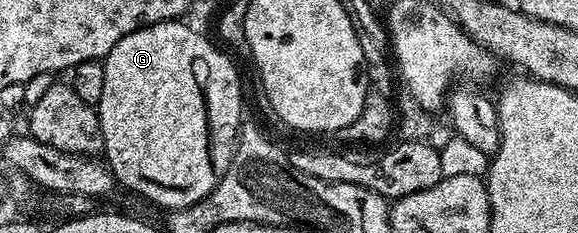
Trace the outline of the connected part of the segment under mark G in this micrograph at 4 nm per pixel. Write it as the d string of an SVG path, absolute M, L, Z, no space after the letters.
M171 20L168 22L157 22L151 26L139 26L128 36L124 36L108 52L102 67L104 68L104 93L100 96L98 105L98 119L102 129L102 148L105 161L110 170L114 173L119 187L127 186L130 190L135 190L142 198L147 198L150 202L155 202L158 206L163 206L163 211L183 210L200 200L204 200L216 188L220 177L219 167L214 167L214 158L229 160L234 157L234 149L238 146L238 136L244 125L242 119L242 82L238 79L238 70L230 63L230 58L226 54L221 54L208 39L202 34L197 34L190 26L185 26L185 21Z

